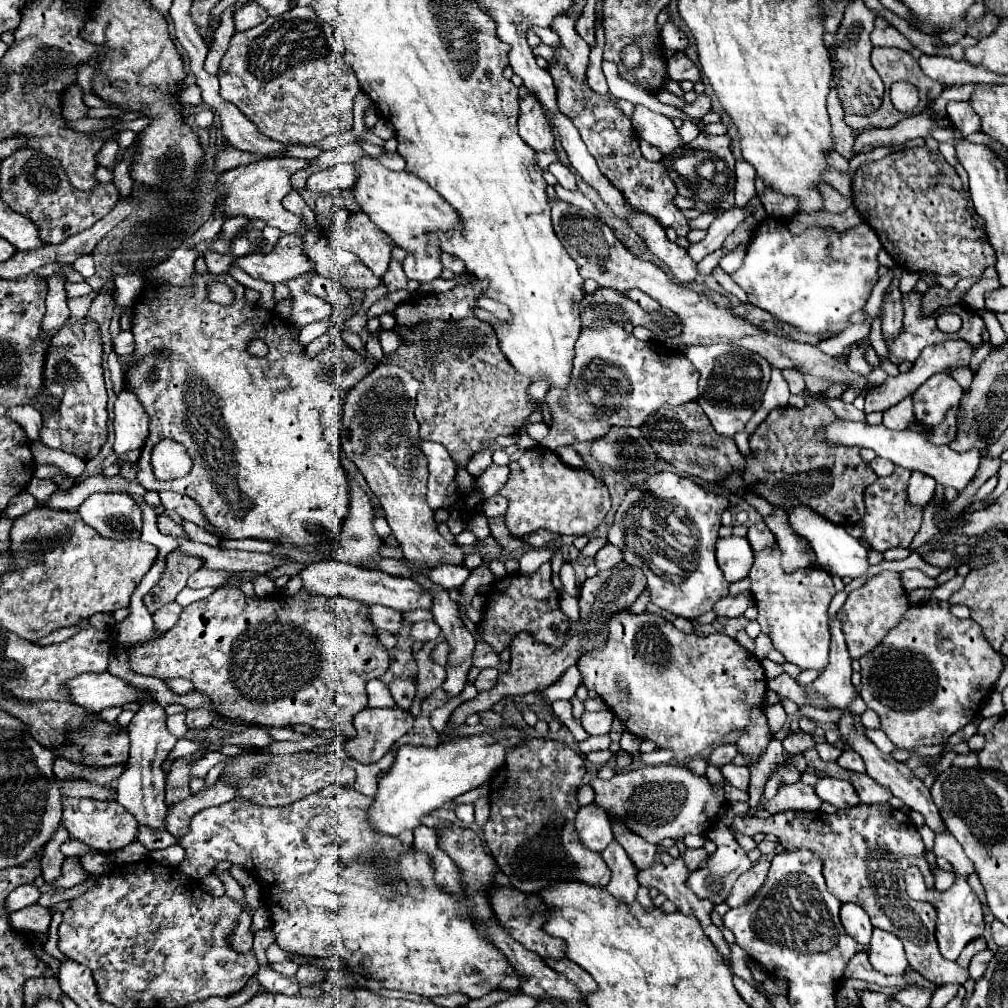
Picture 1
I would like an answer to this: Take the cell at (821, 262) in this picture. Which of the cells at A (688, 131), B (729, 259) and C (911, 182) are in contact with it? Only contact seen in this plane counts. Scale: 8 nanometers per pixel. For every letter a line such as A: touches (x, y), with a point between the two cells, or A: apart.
A: apart
B: touches (742, 260)
C: touches (875, 232)

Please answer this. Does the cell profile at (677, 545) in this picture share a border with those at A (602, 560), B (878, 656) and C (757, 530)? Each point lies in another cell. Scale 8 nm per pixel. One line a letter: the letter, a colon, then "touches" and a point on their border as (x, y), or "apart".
A: touches (617, 547)
B: apart
C: apart

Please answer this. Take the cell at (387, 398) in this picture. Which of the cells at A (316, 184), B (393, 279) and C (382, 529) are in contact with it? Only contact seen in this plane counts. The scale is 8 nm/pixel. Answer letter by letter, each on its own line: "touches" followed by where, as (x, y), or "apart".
A: apart
B: apart
C: touches (384, 517)

